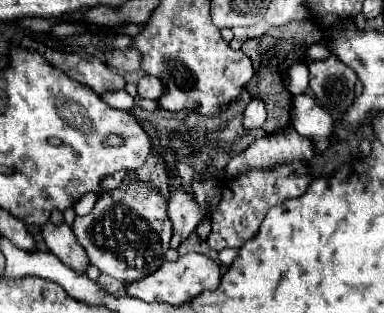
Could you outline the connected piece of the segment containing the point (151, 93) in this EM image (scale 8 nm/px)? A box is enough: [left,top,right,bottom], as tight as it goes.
[137,75,161,99]

